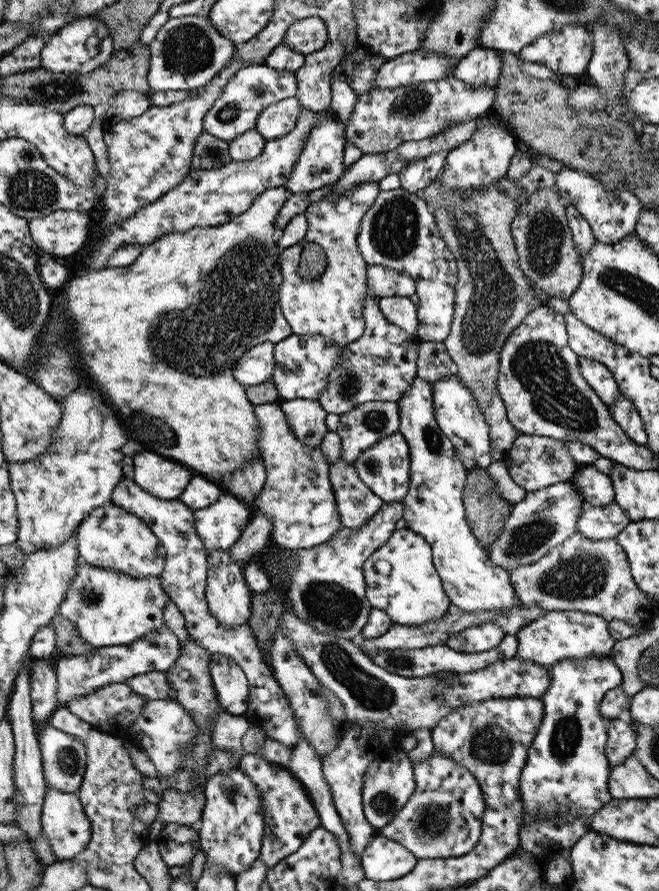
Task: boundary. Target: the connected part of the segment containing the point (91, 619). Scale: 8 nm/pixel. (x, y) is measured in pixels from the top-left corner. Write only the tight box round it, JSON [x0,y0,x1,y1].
[59,558,171,648]

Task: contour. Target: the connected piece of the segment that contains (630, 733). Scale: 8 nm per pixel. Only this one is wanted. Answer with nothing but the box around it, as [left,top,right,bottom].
[606,717,636,767]

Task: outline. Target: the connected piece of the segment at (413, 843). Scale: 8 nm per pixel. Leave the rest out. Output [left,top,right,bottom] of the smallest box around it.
[378,752,484,860]

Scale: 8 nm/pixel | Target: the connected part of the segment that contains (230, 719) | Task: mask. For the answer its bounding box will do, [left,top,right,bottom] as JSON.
[209,712,249,766]

